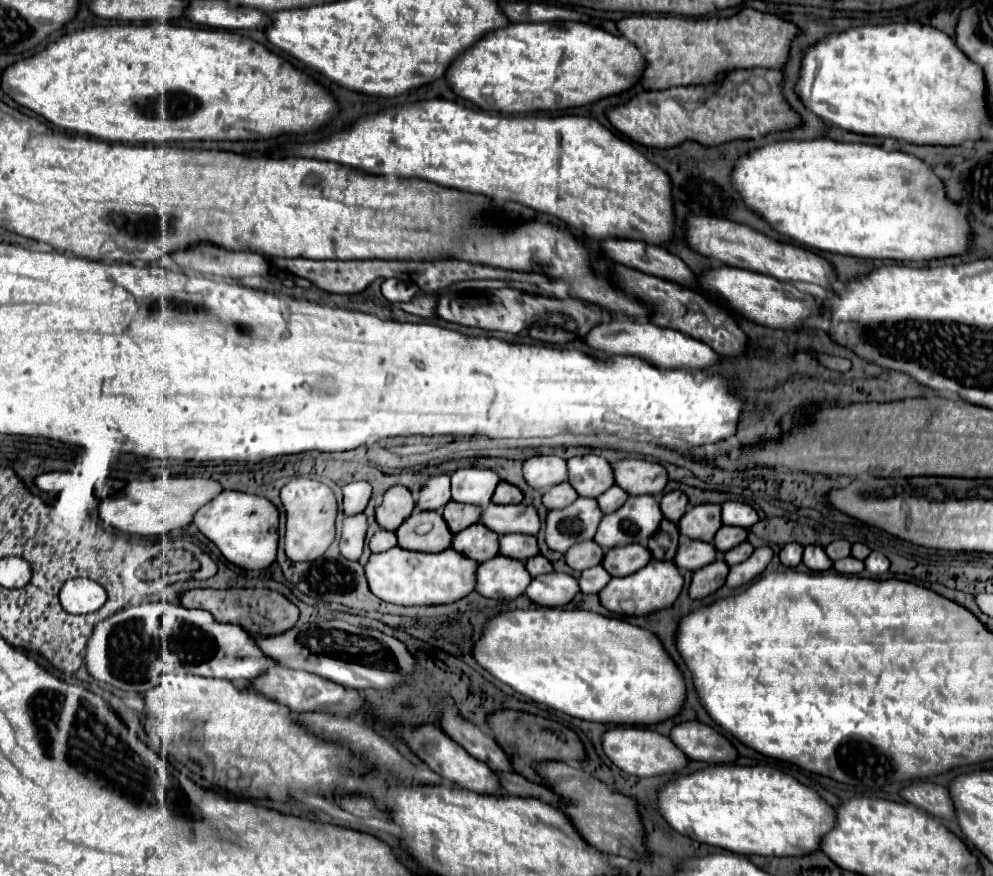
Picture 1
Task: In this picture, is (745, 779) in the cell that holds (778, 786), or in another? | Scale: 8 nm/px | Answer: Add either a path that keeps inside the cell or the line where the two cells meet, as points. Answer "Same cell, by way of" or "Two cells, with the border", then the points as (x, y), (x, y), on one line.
Same cell, by way of (758, 782)

